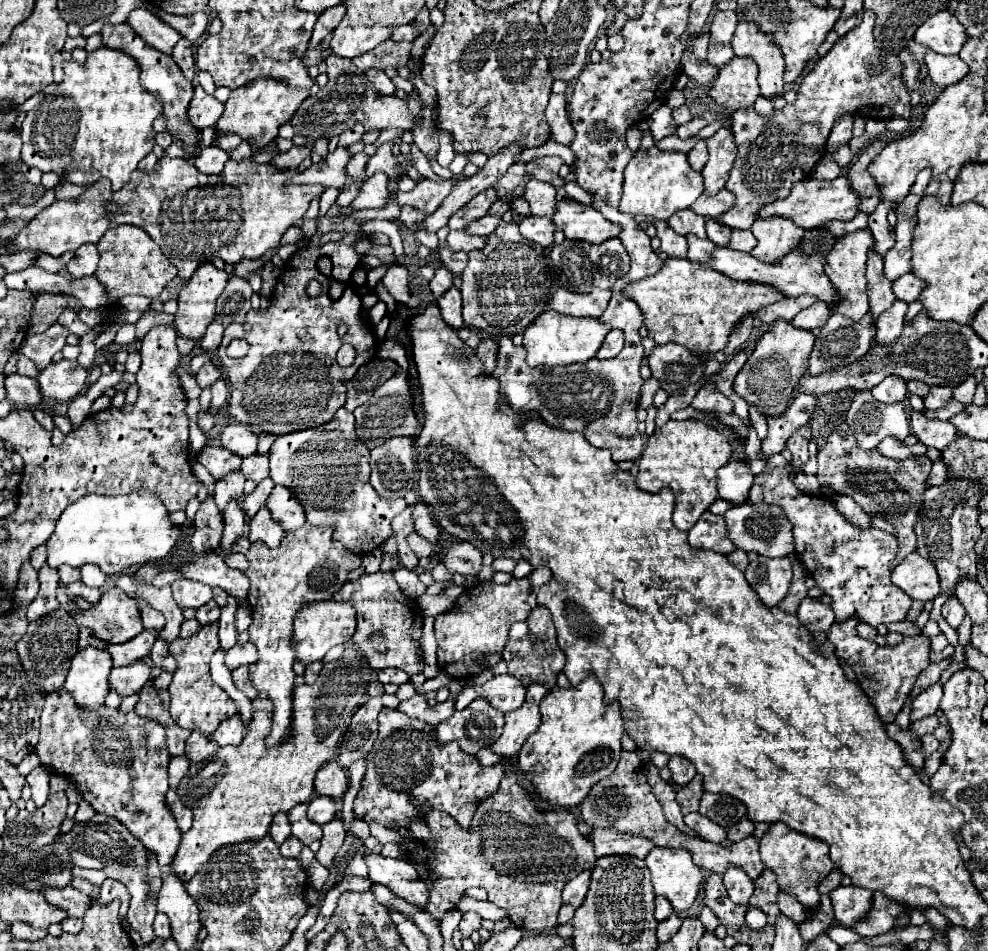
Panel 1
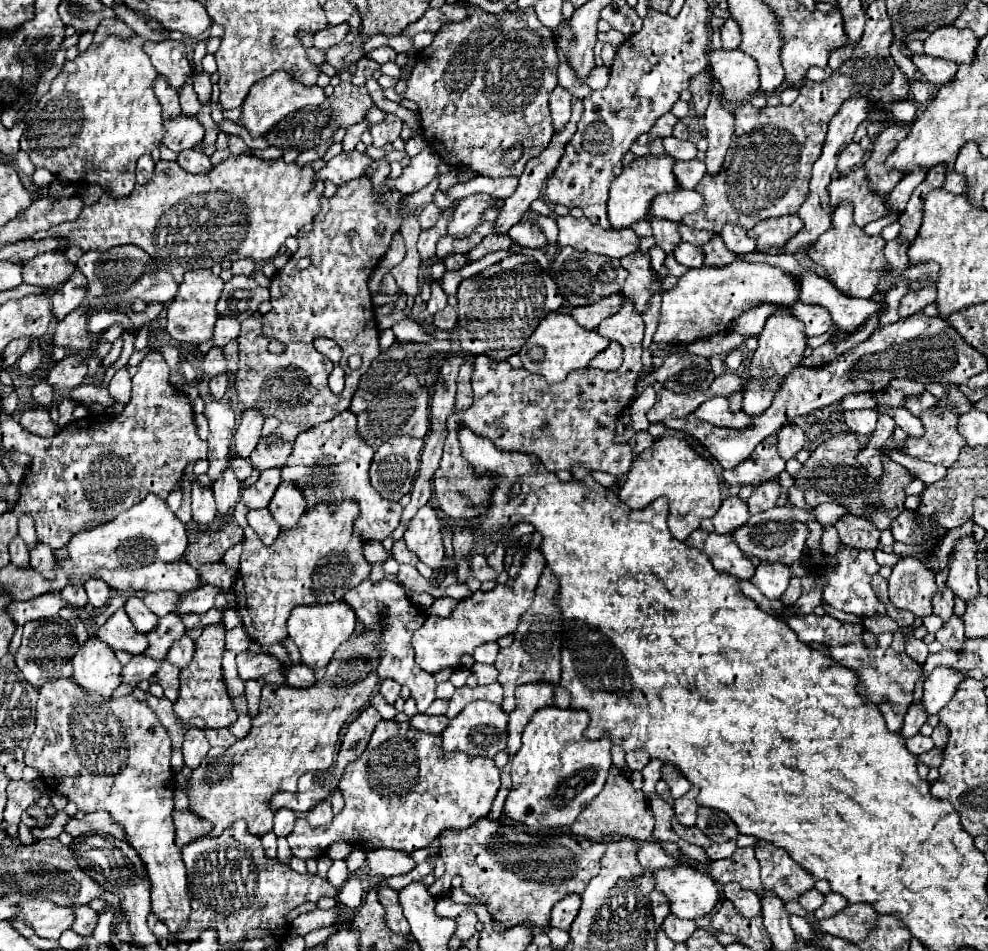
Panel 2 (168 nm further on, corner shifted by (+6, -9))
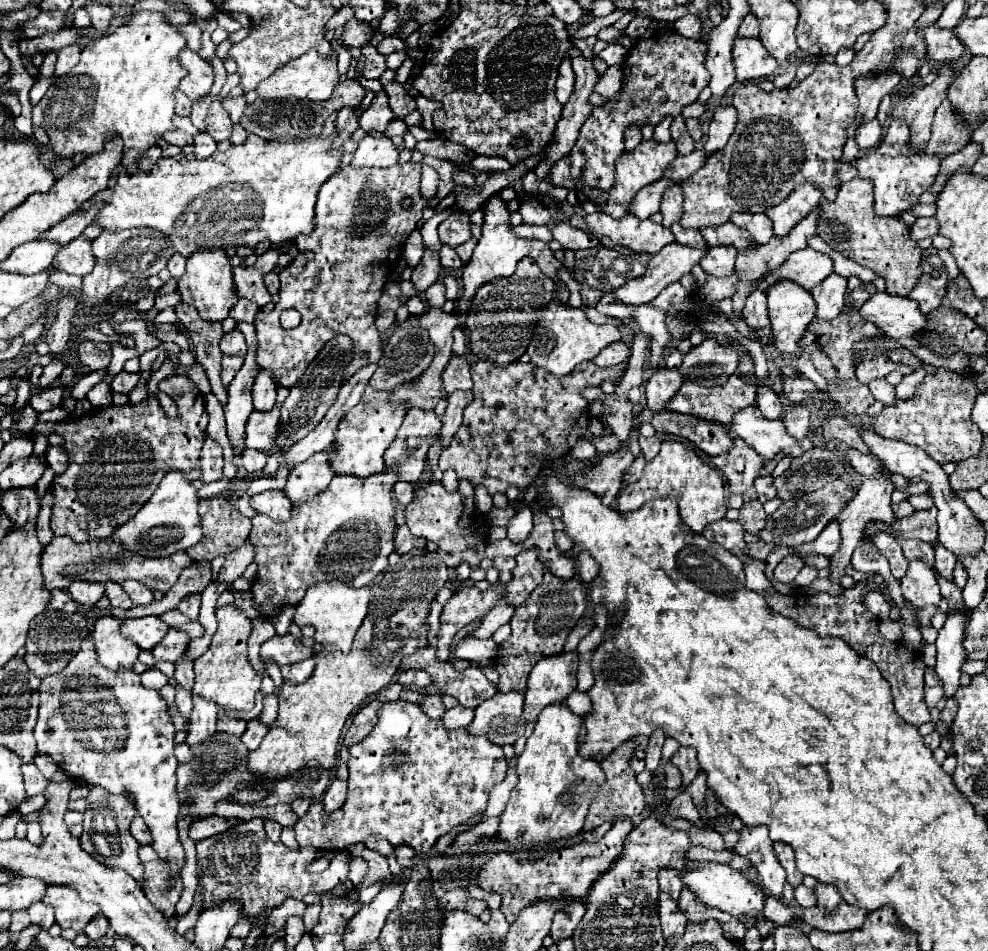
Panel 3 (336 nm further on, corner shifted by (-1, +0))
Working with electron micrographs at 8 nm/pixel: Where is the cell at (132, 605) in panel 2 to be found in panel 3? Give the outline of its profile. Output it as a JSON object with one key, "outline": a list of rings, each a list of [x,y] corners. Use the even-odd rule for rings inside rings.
{"outline":[[[129,580],[129,582],[123,582],[123,588],[129,594],[129,598],[133,600],[133,604],[151,604],[155,600],[153,592],[147,586],[141,586],[141,582]]]}

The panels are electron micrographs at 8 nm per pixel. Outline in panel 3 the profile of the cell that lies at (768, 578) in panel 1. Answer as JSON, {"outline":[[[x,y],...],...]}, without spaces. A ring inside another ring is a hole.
{"outline":[[[787,556],[787,558],[783,558],[783,560],[777,564],[777,568],[773,570],[773,578],[775,578],[777,582],[791,584],[791,582],[795,580],[797,572],[799,572],[803,566],[805,566],[805,564],[803,564],[803,560],[801,560],[799,556]]]}

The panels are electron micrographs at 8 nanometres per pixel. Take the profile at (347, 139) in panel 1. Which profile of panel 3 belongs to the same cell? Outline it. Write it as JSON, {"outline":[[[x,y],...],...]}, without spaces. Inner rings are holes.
{"outline":[[[381,90],[375,94],[371,106],[359,118],[359,126],[365,132],[383,132],[391,120],[393,120],[393,112],[387,106],[387,94]]]}

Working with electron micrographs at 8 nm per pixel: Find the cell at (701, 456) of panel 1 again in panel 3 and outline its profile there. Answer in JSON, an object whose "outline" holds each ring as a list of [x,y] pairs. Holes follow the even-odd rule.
{"outline":[[[665,440],[661,444],[659,454],[645,464],[641,478],[637,482],[621,488],[621,492],[617,496],[617,508],[619,508],[619,512],[629,512],[657,496],[675,496],[683,522],[697,534],[701,534],[701,530],[707,524],[725,518],[725,512],[727,512],[727,502],[723,498],[725,484],[723,484],[721,474],[717,470],[713,470],[711,466],[707,466],[695,454],[693,448],[689,448],[677,440]]]}

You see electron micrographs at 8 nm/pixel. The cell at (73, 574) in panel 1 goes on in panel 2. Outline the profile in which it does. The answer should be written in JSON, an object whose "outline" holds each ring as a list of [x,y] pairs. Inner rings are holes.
{"outline":[[[70,585],[62,589],[62,599],[70,605],[70,607],[86,607],[88,605],[88,597],[82,585]]]}

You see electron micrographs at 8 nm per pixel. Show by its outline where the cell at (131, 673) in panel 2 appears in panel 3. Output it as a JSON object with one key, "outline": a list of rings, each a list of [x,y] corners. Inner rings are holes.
{"outline":[[[169,630],[167,636],[151,650],[151,654],[155,660],[175,662],[177,658],[183,656],[187,644],[189,644],[189,638],[185,638],[185,634],[177,634],[177,630]]]}

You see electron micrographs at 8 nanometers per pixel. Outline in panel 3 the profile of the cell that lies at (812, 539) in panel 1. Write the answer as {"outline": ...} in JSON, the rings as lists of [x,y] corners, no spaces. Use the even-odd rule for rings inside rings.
{"outline":[[[761,476],[761,478],[757,478],[755,488],[757,488],[757,500],[761,504],[765,504],[767,500],[773,500],[777,496],[777,490],[773,486],[773,476]]]}

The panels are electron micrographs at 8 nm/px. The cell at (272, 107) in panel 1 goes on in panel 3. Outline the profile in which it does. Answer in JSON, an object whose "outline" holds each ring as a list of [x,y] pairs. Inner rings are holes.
{"outline":[[[333,46],[333,56],[331,58],[323,58],[317,50],[309,50],[303,56],[289,60],[285,66],[281,66],[279,70],[273,72],[273,76],[269,76],[267,80],[259,82],[257,86],[257,94],[259,98],[285,98],[285,96],[297,96],[297,98],[307,98],[307,100],[315,100],[315,102],[323,102],[329,100],[329,96],[333,94],[333,88],[339,82],[339,72],[337,72],[337,50]]]}

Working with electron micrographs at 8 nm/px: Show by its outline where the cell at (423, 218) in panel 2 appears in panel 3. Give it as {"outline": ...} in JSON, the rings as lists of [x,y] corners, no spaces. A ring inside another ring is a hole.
{"outline":[[[445,208],[441,212],[437,212],[433,218],[425,220],[425,224],[421,226],[421,236],[423,236],[423,242],[425,246],[433,248],[435,252],[441,248],[441,242],[439,242],[439,234],[437,234],[437,226],[451,214],[451,208]]]}

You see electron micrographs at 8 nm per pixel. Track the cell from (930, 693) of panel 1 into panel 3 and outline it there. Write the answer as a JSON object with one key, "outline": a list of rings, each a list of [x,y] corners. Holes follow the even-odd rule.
{"outline":[[[949,614],[945,626],[939,630],[939,636],[935,640],[937,646],[935,674],[943,686],[945,698],[951,698],[959,688],[961,666],[967,662],[967,652],[961,646],[965,618],[967,616],[963,614]]]}

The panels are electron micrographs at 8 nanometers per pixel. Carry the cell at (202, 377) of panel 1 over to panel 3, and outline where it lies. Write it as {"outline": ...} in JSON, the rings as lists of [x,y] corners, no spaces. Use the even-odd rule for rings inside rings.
{"outline":[[[231,330],[221,338],[221,352],[225,356],[243,356],[247,352],[245,338],[239,330]]]}

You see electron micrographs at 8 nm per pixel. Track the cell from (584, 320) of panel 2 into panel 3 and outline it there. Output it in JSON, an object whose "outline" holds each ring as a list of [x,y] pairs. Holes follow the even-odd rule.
{"outline":[[[679,242],[667,244],[653,256],[653,260],[649,262],[649,270],[643,276],[637,276],[625,286],[613,290],[615,302],[621,302],[625,306],[651,302],[667,284],[691,272],[691,268],[699,264],[701,254],[705,254],[705,250],[681,246]]]}

